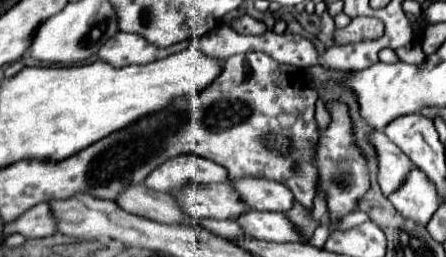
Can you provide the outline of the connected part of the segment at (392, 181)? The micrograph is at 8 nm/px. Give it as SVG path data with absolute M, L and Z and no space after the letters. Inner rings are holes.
M371 132L369 142L375 148L377 154L377 166L379 166L379 186L383 194L387 196L393 192L393 188L399 188L401 180L405 180L405 172L409 172L409 158L383 134L383 132Z

